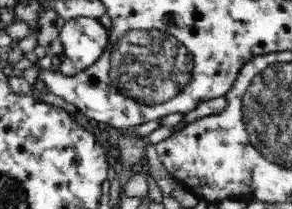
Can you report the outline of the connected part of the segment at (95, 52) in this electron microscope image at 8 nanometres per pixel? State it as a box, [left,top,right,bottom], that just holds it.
[59,16,109,72]

